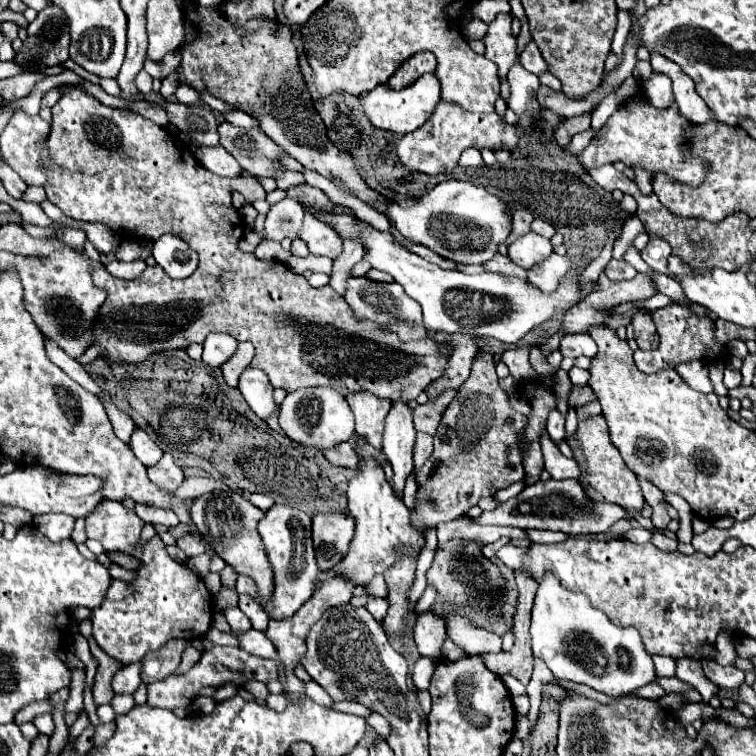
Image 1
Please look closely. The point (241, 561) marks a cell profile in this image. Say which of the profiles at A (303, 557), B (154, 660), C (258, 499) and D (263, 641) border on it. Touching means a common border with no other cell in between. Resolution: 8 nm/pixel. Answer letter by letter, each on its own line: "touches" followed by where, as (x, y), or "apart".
A: touches (268, 562)
B: apart
C: touches (254, 504)
D: apart

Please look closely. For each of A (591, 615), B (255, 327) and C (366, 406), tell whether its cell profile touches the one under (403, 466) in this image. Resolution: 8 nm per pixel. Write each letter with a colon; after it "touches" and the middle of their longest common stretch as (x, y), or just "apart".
A: apart
B: touches (401, 399)
C: touches (384, 425)

